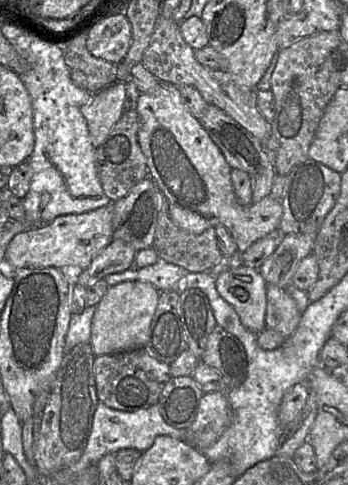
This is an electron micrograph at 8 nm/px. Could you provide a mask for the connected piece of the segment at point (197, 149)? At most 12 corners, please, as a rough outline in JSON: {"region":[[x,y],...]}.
{"region":[[160,82],[137,101],[149,176],[178,227],[222,224],[240,252],[279,230],[281,201],[238,203],[232,168]]}

